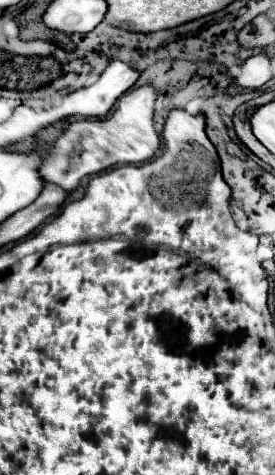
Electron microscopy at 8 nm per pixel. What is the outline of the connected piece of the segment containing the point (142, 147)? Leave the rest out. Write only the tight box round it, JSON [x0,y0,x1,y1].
[42,85,160,191]

